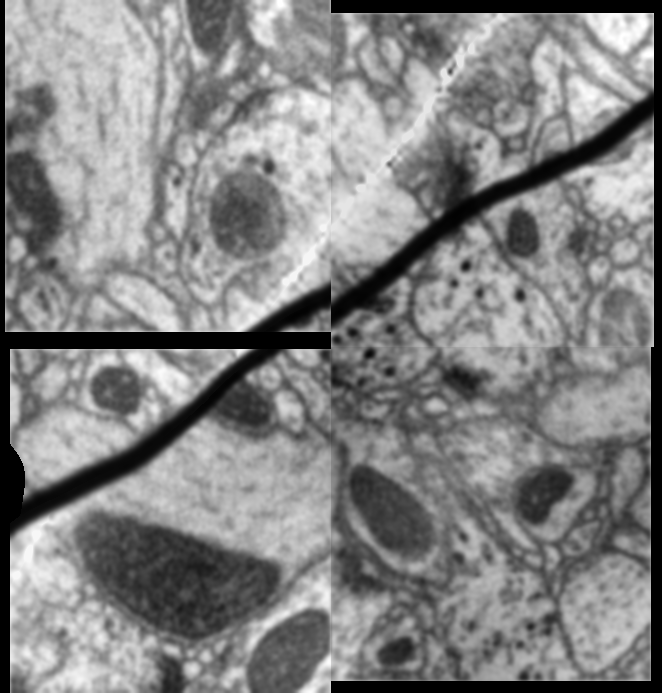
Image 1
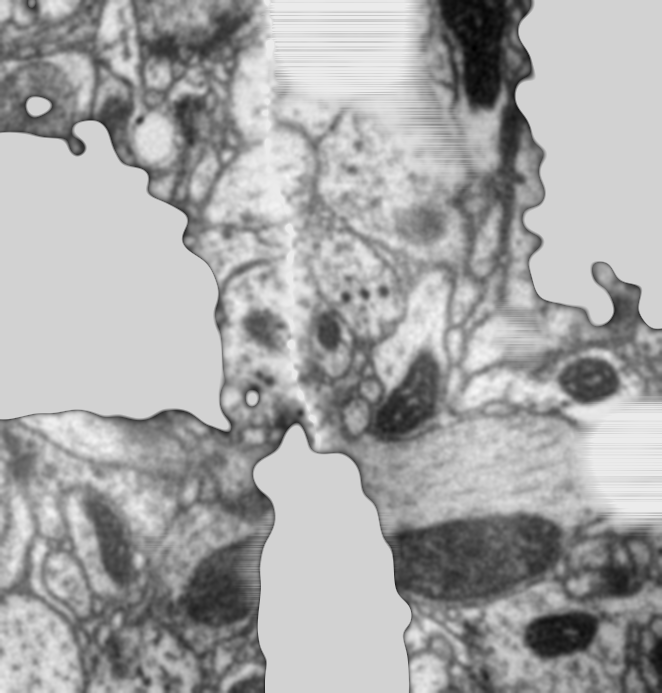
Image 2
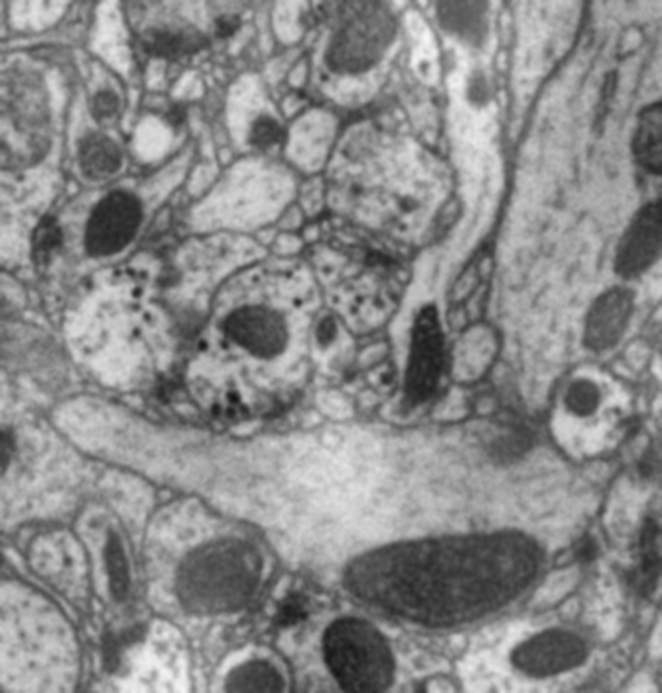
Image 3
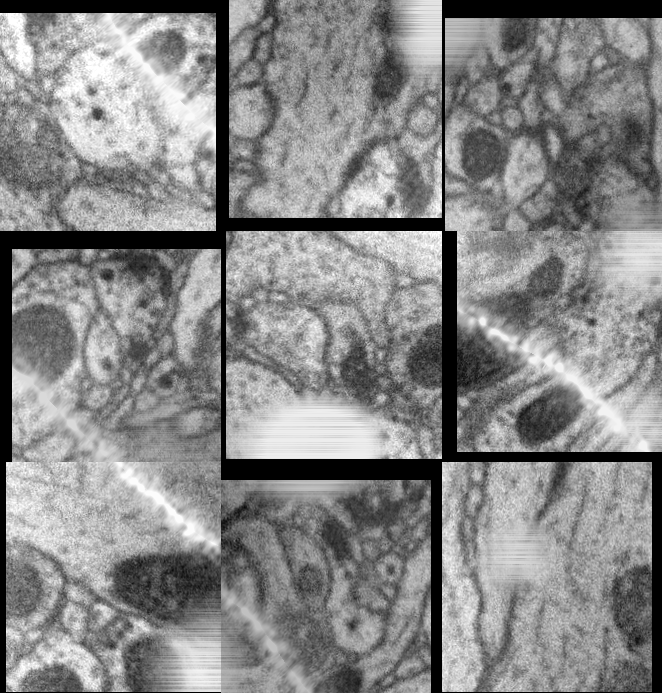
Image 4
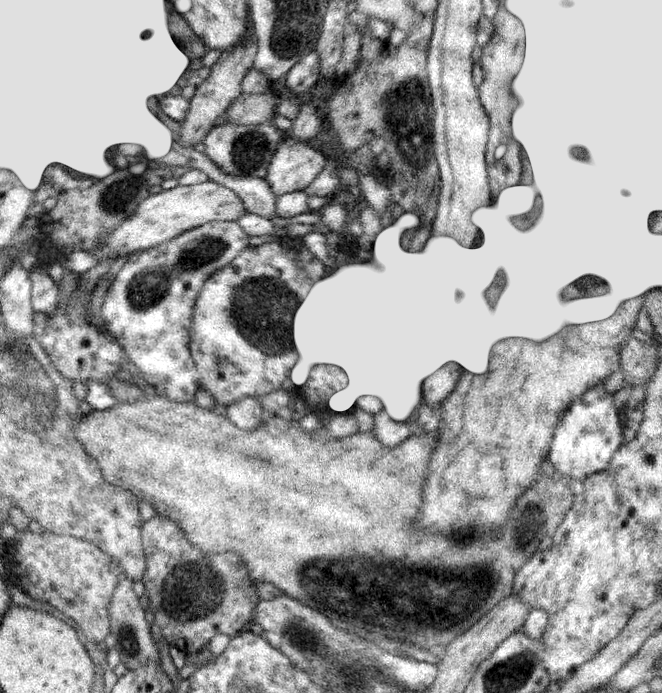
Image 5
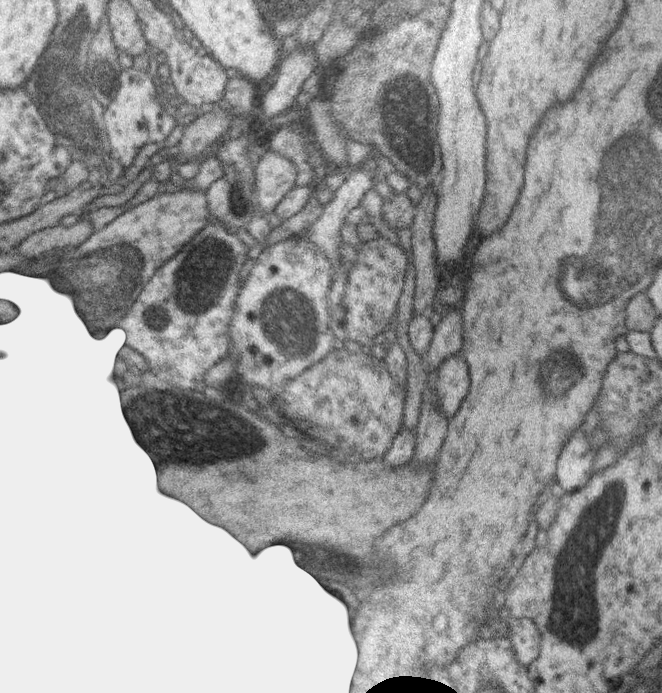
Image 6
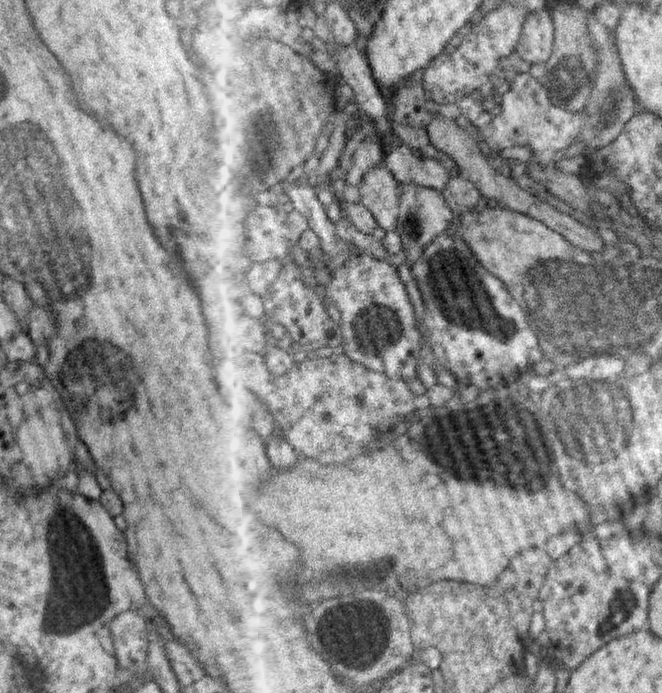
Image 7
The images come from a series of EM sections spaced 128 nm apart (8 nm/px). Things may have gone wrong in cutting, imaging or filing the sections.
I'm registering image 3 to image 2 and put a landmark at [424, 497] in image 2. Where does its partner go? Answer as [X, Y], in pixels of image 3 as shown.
[431, 503]

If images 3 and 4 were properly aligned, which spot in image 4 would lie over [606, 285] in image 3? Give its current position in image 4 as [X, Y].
[388, 39]

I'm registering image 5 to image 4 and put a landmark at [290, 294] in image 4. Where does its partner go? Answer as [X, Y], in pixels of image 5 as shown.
[52, 525]

